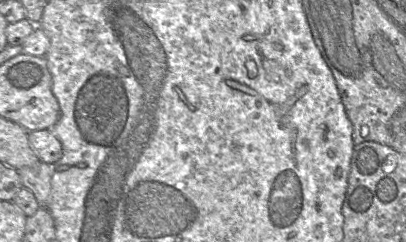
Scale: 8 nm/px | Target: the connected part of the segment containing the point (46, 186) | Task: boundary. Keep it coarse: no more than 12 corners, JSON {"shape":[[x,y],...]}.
{"shape":[[37,162],[17,170],[23,188],[40,207],[51,193],[52,165]]}

